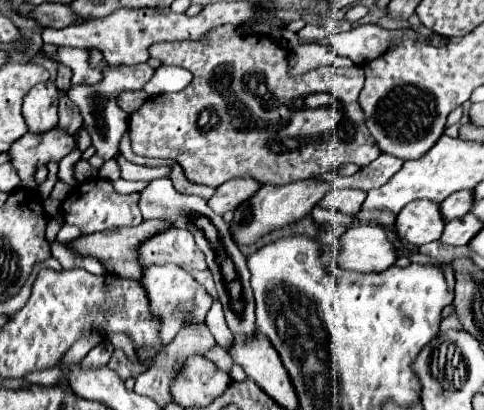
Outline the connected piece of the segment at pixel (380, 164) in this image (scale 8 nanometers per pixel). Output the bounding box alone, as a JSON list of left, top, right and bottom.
[318,153,402,191]

